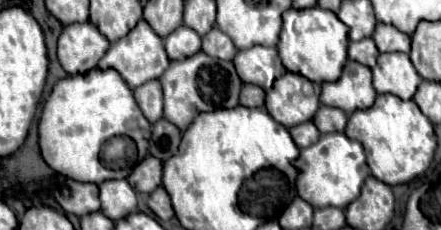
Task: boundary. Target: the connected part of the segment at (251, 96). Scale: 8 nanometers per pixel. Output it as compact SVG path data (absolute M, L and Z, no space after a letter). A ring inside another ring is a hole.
M242 85L240 105L244 105L244 107L264 107L264 91L256 85Z

